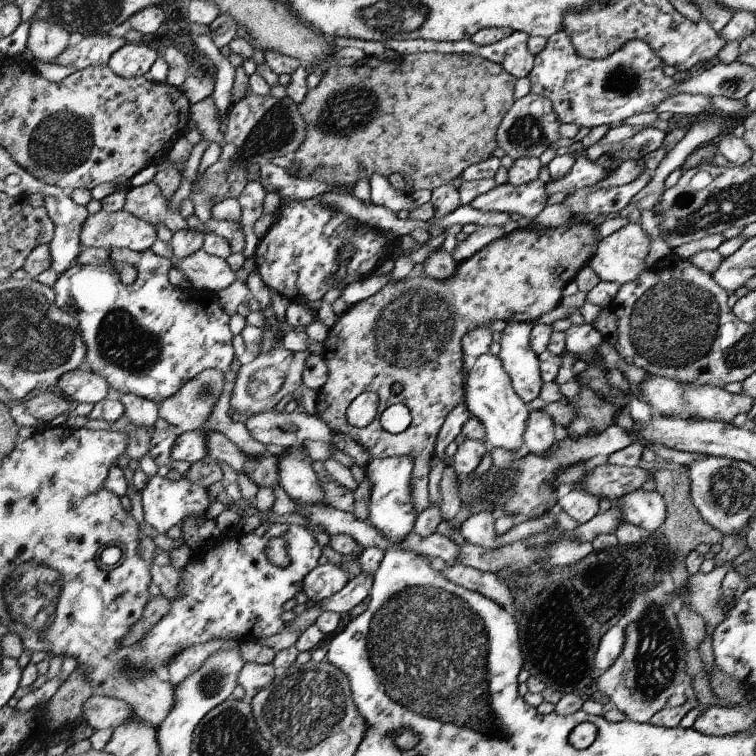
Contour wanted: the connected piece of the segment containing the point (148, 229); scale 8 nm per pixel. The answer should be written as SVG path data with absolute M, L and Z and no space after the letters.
M101 210L89 214L82 228L82 248L106 249L127 248L139 253L150 249L156 242L156 227L143 221L127 210L113 213Z

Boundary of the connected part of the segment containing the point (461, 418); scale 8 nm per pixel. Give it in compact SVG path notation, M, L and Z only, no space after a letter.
M465 396L458 403L458 406L451 410L450 414L446 415L435 444L435 456L440 458L446 466L452 466L452 462L450 462L446 454L446 447L462 432L464 423L471 416L472 414L465 403Z

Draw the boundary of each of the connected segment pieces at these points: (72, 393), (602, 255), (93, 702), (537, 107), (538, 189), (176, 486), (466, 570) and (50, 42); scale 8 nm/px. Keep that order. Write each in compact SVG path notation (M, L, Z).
M87 367L66 373L57 383L55 390L63 397L72 398L75 405L90 403L96 405L109 395L109 384L106 379L91 372Z
M631 221L598 244L589 266L600 281L631 282L643 274L645 258L649 254L650 238L640 226Z
M96 692L84 702L82 715L94 731L114 728L134 718L133 711L119 699Z
M529 93L527 96L514 101L502 118L497 128L497 146L504 150L512 160L522 157L539 157L553 142L562 136L559 134L561 122L558 120L552 103L542 95Z
M536 179L518 186L510 182L497 184L487 193L478 195L469 205L482 212L517 212L526 218L534 218L546 206L548 197L546 184Z
M158 475L149 476L146 486L139 493L142 495L144 521L147 525L156 529L157 533L165 533L175 525L181 528L184 519L191 515L205 517L207 509L211 504L207 488L191 484L185 477L178 482L173 482L166 477Z
M456 563L451 566L446 565L442 568L441 574L449 582L485 595L499 606L505 608L508 604L512 604L512 596L506 587L506 582L498 580L496 573L480 571Z
M34 19L29 26L27 48L31 50L36 61L54 62L55 58L69 46L69 34L59 24Z

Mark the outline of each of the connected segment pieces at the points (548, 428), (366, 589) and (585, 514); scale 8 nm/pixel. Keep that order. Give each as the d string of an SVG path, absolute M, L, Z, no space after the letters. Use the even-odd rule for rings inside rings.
M544 409L529 412L523 432L523 446L527 452L545 453L559 436L555 422Z
M365 573L355 577L348 582L341 592L323 599L317 606L322 611L329 611L344 614L358 606L367 596L370 595L373 586L373 576L370 577Z
M574 488L560 500L557 500L557 509L562 509L570 515L578 525L585 524L595 518L600 511L599 499L590 492Z

